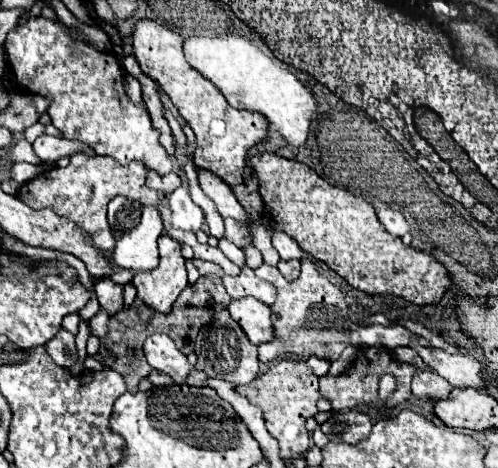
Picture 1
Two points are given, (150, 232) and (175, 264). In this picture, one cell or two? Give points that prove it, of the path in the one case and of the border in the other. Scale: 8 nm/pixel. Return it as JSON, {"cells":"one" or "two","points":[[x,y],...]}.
{"cells":"two","points":[[132,274],[150,271],[158,267],[159,248],[157,245],[157,241],[158,238],[160,238],[160,236],[163,235]]}

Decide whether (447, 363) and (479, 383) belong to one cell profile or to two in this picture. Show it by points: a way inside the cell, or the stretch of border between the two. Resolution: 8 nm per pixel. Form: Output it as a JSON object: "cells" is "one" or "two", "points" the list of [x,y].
{"cells":"one","points":[[464,368]]}

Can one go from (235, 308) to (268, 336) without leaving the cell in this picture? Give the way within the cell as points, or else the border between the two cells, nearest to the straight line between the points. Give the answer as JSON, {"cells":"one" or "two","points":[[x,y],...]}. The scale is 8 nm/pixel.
{"cells":"one","points":[[251,322],[263,337]]}

